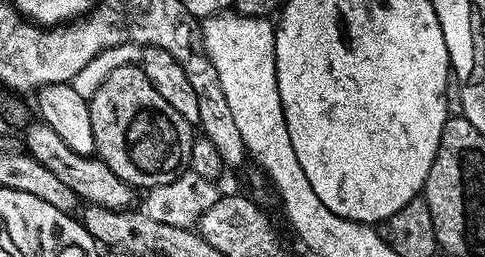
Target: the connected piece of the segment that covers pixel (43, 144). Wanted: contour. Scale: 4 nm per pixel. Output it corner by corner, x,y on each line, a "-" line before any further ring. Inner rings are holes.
43,122
36,123
30,123
24,129
26,132
25,145
23,145
24,151
33,156
35,162
47,166
47,170
51,170
55,178
61,179
66,186
71,186
71,190
75,190
77,197
86,205
101,204
104,208
111,210
134,207
135,189
132,184
123,182
123,178
119,178
119,174
115,174
115,170
111,170
111,166
104,164
96,155
75,154
75,150
71,150
71,146
67,146
67,142
63,142
63,138
59,138
59,134
51,130
51,126

